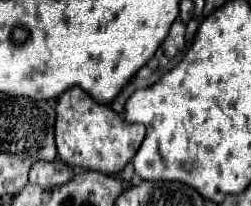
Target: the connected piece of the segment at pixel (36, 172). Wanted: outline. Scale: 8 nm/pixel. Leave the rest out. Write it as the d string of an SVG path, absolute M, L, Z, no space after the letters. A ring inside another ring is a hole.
M57 158L51 162L35 162L35 166L29 172L29 182L43 188L51 188L69 182L73 176L75 170Z

